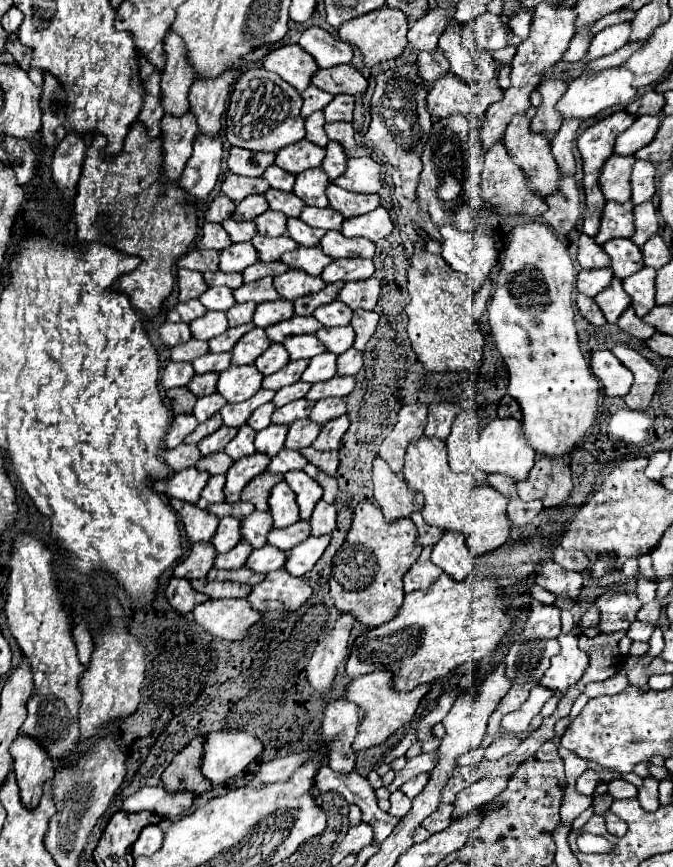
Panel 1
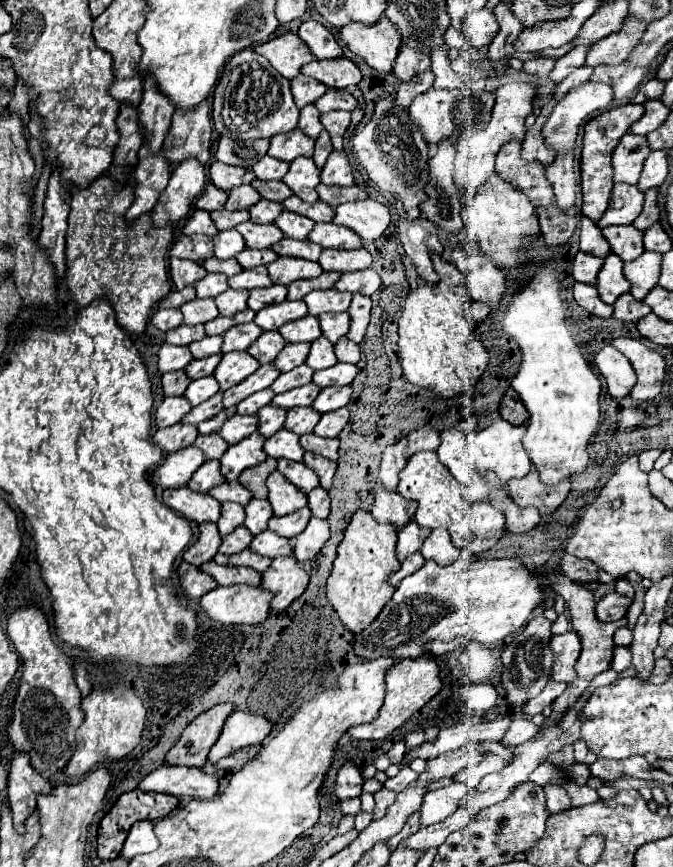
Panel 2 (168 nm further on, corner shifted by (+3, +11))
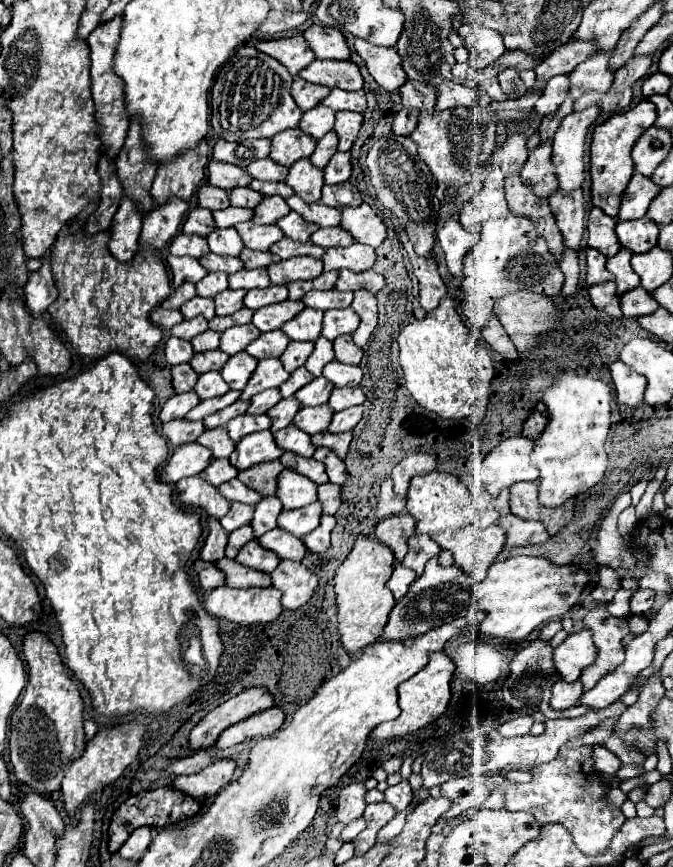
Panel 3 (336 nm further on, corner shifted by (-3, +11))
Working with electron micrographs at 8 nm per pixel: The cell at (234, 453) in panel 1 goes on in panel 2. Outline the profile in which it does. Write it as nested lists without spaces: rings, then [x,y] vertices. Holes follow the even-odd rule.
[[[234,414],[232,418],[226,420],[226,424],[220,430],[220,436],[228,442],[228,444],[238,444],[240,440],[244,440],[246,436],[250,436],[252,432],[256,432],[258,426],[258,418],[256,416],[240,416]]]

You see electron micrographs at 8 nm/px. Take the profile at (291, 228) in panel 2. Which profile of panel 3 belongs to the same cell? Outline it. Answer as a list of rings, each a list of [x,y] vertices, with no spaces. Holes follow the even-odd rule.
[[[296,212],[286,214],[286,216],[280,218],[276,224],[282,228],[282,232],[284,232],[288,238],[292,238],[292,240],[296,240],[296,242],[306,242],[306,240],[310,240],[310,236],[318,230],[316,224],[306,222],[306,220],[304,220],[302,216],[298,216]]]

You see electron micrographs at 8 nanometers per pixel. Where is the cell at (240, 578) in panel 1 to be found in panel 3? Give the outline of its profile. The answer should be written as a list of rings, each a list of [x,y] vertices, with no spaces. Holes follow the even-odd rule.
[[[258,540],[248,542],[236,556],[236,562],[248,566],[248,568],[256,568],[256,570],[264,570],[264,572],[272,572],[276,570],[276,566],[280,564],[280,558],[276,554],[272,554],[270,550],[266,550],[264,546],[260,546]]]

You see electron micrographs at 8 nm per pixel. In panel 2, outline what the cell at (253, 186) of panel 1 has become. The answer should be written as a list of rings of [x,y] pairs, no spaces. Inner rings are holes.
[[[214,162],[210,166],[210,180],[214,186],[222,188],[222,190],[232,190],[234,186],[240,184],[252,184],[254,180],[254,172],[250,168],[240,168],[240,166],[230,166],[230,164],[222,164],[222,162]]]

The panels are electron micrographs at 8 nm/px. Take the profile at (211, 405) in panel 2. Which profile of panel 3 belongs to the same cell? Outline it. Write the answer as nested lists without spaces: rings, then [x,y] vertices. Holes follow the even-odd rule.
[[[230,390],[230,392],[226,392],[224,396],[202,400],[196,408],[192,408],[192,410],[186,414],[186,418],[188,418],[188,420],[204,420],[208,414],[214,414],[214,412],[218,412],[218,410],[234,404],[234,402],[240,398],[240,394],[242,394],[242,392],[238,392],[238,390]]]

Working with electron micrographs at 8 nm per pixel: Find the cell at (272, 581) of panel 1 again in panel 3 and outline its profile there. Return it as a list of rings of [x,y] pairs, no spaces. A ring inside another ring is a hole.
[[[282,560],[272,572],[272,586],[282,592],[282,606],[296,610],[304,606],[318,586],[318,576],[312,574],[302,562]]]

